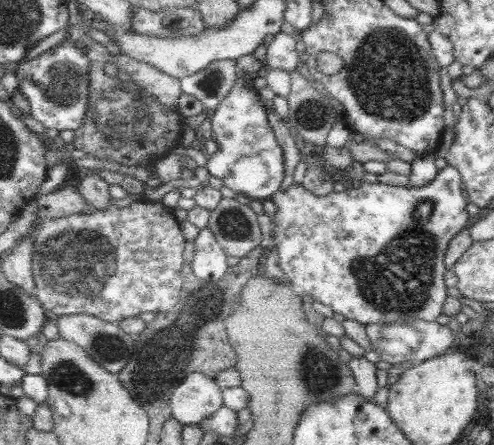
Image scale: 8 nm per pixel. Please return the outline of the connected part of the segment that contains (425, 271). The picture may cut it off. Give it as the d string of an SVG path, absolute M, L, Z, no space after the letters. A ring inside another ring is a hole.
M447 164L445 168L439 170L436 179L425 185L424 187L414 187L409 184L408 187L398 187L395 185L386 185L375 181L368 183L362 181L361 186L353 187L346 184L341 192L332 192L328 195L316 195L308 191L303 185L291 185L285 191L279 190L272 197L272 201L277 207L277 213L274 215L274 233L275 248L279 256L278 265L284 277L289 280L294 287L310 295L316 305L328 312L340 313L345 319L357 320L366 327L372 324L406 324L415 319L423 319L424 321L443 320L444 303L446 303L446 283L444 283L444 275L446 275L445 257L449 251L450 242L470 223L470 215L466 211L469 199L466 192L462 192L463 175L453 165Z

